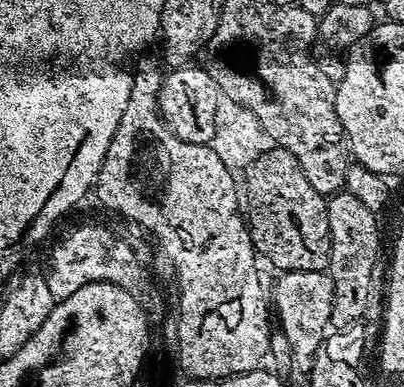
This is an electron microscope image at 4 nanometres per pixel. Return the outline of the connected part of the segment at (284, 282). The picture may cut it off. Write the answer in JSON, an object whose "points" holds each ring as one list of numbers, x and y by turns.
{"points":[[286,270,278,273,277,283,271,286,271,306,275,311,275,322,281,325,285,333,285,342,289,345,288,357,298,371,313,369,313,362,322,353,321,341,325,330,330,329,331,296,333,285,324,270,307,272,306,270]]}

